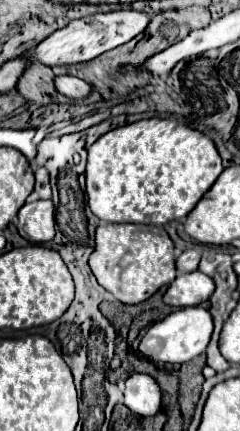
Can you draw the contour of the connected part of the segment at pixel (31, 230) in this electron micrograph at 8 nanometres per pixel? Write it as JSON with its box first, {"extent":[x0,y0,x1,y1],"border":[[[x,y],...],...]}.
{"extent":[16,200,56,244],"border":[[[38,200],[32,204],[24,204],[18,212],[16,226],[18,226],[18,234],[32,244],[50,242],[56,234],[52,200]]]}

